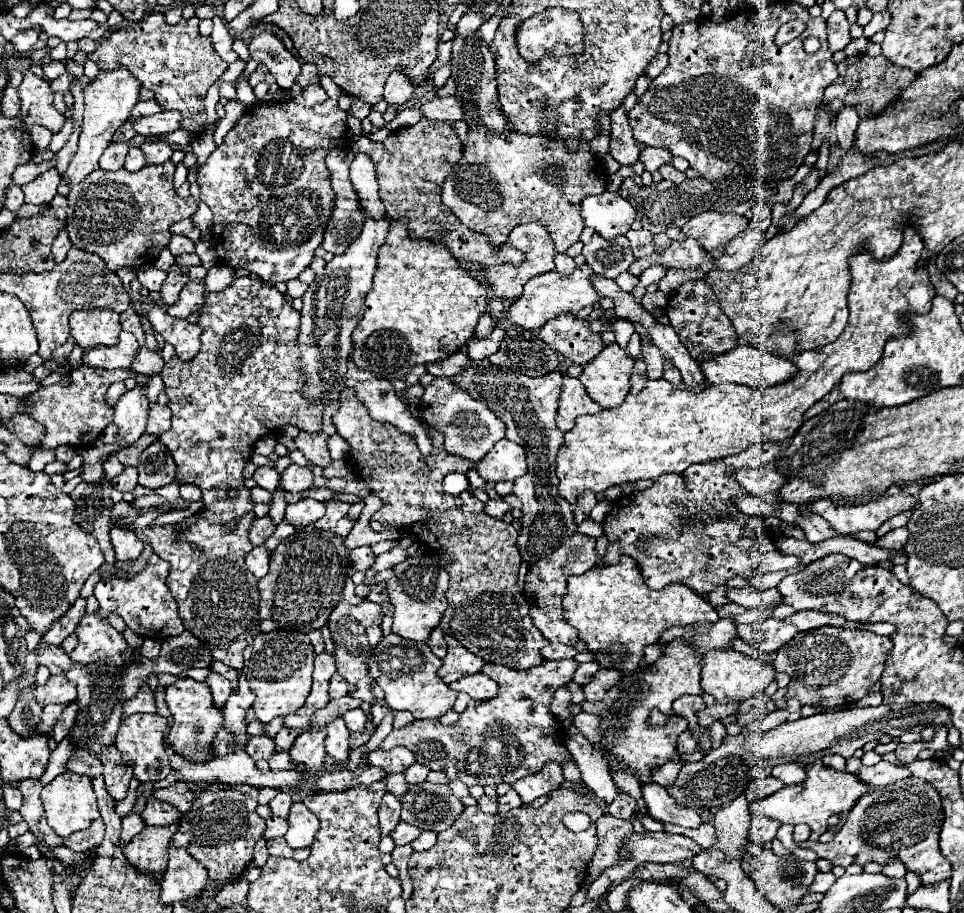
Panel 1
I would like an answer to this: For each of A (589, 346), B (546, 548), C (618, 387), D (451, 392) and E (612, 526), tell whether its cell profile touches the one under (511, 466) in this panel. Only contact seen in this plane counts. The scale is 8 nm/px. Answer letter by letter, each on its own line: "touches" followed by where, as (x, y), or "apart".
A: apart
B: touches (524, 453)
C: apart
D: touches (489, 449)
E: apart

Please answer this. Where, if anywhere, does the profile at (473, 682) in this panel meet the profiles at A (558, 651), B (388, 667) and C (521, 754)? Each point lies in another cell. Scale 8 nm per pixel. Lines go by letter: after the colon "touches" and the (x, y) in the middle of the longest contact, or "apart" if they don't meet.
A: apart
B: touches (452, 689)
C: touches (496, 685)

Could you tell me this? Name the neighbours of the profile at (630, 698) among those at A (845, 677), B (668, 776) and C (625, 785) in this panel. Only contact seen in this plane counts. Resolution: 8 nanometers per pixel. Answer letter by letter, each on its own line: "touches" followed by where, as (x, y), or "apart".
A: apart
B: touches (657, 767)
C: touches (631, 772)

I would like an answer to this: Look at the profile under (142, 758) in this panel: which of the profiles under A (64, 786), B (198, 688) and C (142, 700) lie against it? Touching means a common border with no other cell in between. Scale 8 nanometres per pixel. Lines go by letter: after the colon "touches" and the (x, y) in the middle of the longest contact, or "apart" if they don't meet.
A: apart
B: touches (166, 732)
C: touches (139, 712)

